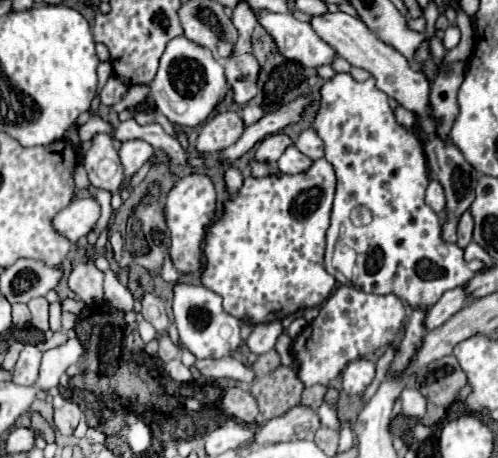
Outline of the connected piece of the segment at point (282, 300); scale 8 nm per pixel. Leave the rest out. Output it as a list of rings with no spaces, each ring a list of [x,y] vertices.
[[[320,158],[304,174],[284,174],[282,178],[246,176],[240,192],[224,202],[224,214],[206,234],[206,266],[202,272],[202,286],[222,296],[224,310],[250,324],[284,320],[306,306],[320,306],[336,286],[334,276],[324,270],[326,230],[330,226],[330,210],[336,190],[336,174],[326,158]]]

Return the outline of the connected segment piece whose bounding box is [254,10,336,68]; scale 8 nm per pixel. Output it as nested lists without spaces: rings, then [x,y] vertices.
[[[254,10],[260,26],[272,36],[282,56],[302,62],[304,66],[318,68],[336,60],[334,48],[330,48],[308,22],[296,20],[290,12],[276,14],[268,10]]]

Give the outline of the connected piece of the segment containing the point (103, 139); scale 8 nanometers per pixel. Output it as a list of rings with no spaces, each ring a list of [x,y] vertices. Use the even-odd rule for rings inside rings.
[[[96,134],[92,138],[92,148],[82,158],[82,164],[88,172],[90,184],[96,188],[104,188],[112,194],[112,208],[116,210],[122,204],[118,190],[124,172],[118,150],[114,150],[114,140],[108,134]]]

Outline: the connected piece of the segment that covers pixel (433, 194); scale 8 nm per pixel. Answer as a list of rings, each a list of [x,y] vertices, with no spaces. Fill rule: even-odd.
[[[432,180],[428,190],[426,190],[426,204],[434,210],[434,212],[442,212],[446,208],[446,196],[444,196],[444,188],[438,180]]]

